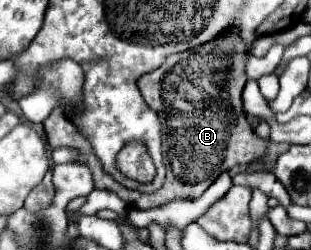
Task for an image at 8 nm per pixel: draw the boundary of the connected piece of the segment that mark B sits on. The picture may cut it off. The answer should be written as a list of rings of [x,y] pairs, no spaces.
[[[229,27],[223,35],[209,41],[207,45],[169,55],[159,69],[139,79],[139,89],[145,101],[149,103],[149,107],[155,107],[155,113],[161,119],[181,117],[179,119],[181,127],[161,127],[167,177],[163,187],[155,193],[135,191],[133,195],[133,191],[121,187],[115,179],[111,179],[111,175],[105,175],[105,171],[101,171],[97,155],[93,155],[93,147],[85,137],[81,137],[81,133],[75,127],[71,127],[69,119],[61,113],[61,109],[55,109],[51,119],[43,123],[47,131],[47,141],[53,149],[55,147],[77,149],[81,153],[79,163],[89,165],[93,171],[95,189],[107,189],[117,193],[129,207],[151,209],[179,197],[195,199],[211,183],[215,183],[217,175],[233,169],[235,165],[249,165],[265,151],[265,143],[253,135],[243,109],[243,87],[247,83],[245,63],[249,55],[251,51],[247,43],[241,39],[237,27]]]

